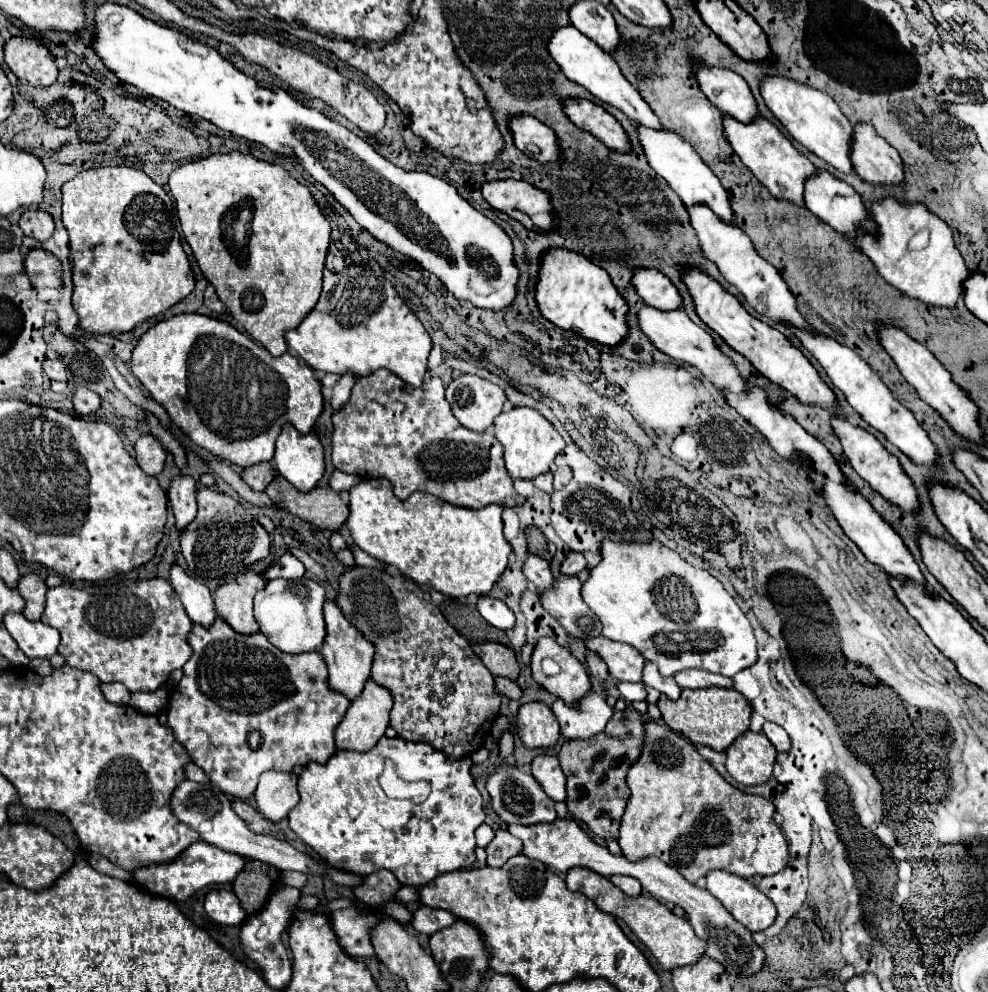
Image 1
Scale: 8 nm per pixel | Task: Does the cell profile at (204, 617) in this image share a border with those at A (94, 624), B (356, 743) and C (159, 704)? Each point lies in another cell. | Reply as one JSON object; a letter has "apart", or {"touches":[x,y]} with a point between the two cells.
{"A":{"touches":[180,601]},"B":"apart","C":"apart"}

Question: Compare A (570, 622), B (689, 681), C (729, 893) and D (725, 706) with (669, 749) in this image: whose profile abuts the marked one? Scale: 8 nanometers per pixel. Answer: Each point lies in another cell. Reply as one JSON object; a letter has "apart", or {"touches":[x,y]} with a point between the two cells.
{"A":"apart","B":"apart","C":{"touches":[726,871]},"D":{"touches":[681,735]}}

